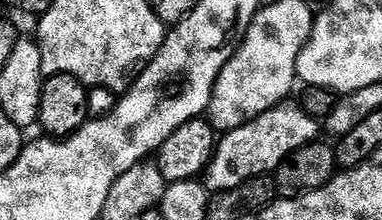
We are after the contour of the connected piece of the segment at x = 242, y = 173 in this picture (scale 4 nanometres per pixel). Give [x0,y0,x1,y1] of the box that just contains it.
[204,101,319,192]

